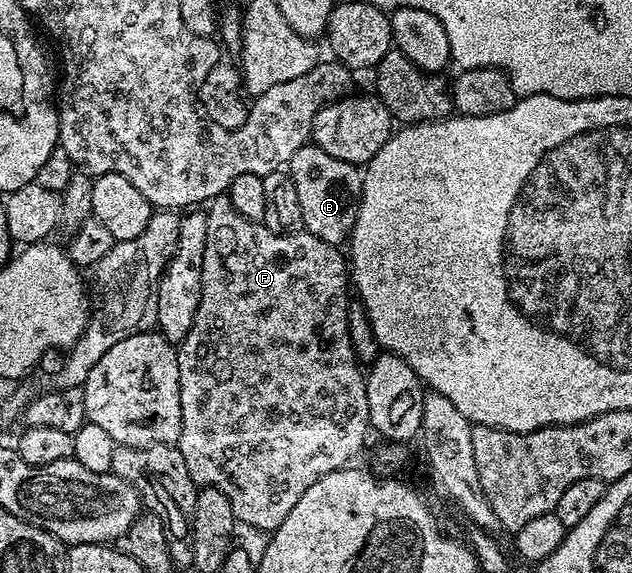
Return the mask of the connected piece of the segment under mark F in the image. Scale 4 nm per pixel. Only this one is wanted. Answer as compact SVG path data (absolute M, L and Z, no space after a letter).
M223 195L215 197L209 202L208 208L205 210L206 222L208 223L208 239L204 247L204 275L202 276L202 294L200 295L200 307L196 311L196 323L192 323L192 331L188 331L188 335L177 346L178 350L178 366L180 367L180 419L182 420L182 433L178 436L176 442L180 455L184 455L184 463L188 467L188 475L192 475L194 484L199 487L208 489L218 489L232 503L232 511L234 512L235 522L251 525L254 529L266 529L265 531L273 531L280 527L280 523L284 523L284 519L288 519L288 511L292 511L292 507L296 507L296 502L300 499L300 495L304 495L304 491L308 491L308 487L312 487L312 483L316 483L316 479L320 479L324 475L328 475L337 469L345 469L351 464L350 461L366 443L366 436L371 436L370 428L370 412L368 411L368 391L366 390L366 378L364 376L363 366L358 360L358 356L354 354L352 347L352 339L348 331L348 311L352 304L352 289L348 284L348 261L344 256L343 250L337 245L329 245L324 243L324 239L316 239L316 235L308 232L301 233L273 233L271 229L267 229L265 224L257 221L249 221L244 219L244 215L240 215L232 207L229 196Z

